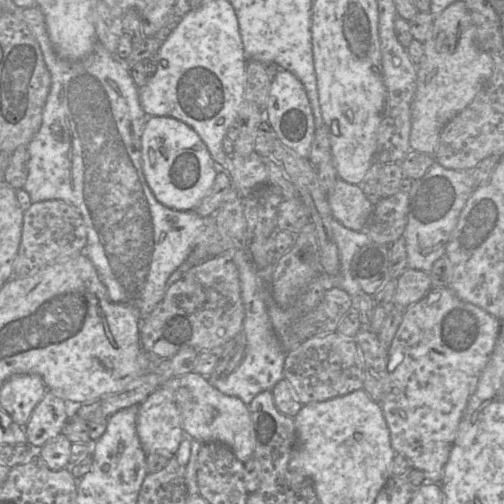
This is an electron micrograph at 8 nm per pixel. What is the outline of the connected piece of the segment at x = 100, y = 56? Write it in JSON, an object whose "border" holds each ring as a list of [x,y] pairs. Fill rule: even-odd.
{"border":[[[41,9],[37,20],[40,20],[40,18],[45,46],[48,53],[44,54],[43,50],[41,51],[51,75],[51,86],[43,108],[41,127],[27,145],[30,160],[28,176],[23,186],[23,190],[29,194],[32,203],[46,200],[62,200],[78,210],[87,231],[87,242],[84,253],[95,267],[102,283],[107,289],[110,299],[116,303],[134,305],[139,310],[140,321],[142,322],[142,320],[147,318],[163,299],[169,276],[187,259],[192,250],[194,241],[203,226],[204,219],[193,210],[178,211],[164,206],[157,201],[145,180],[142,171],[141,137],[149,116],[144,112],[141,106],[138,87],[135,85],[130,75],[130,70],[125,67],[123,62],[118,59],[116,55],[112,55],[99,41],[96,41],[93,51],[83,60],[69,61],[62,58],[51,43],[45,17]]]}

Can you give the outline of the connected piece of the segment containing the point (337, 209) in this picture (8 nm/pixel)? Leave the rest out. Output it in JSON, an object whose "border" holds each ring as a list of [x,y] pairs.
{"border":[[[340,178],[327,193],[327,201],[333,217],[354,231],[364,230],[374,208],[359,185]]]}

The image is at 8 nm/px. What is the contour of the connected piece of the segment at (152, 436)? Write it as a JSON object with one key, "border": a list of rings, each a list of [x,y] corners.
{"border":[[[158,388],[138,406],[136,430],[146,456],[154,452],[176,453],[184,430],[170,391]]]}

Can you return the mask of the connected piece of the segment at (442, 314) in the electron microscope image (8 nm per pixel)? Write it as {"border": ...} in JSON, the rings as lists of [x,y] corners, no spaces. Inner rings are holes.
{"border":[[[448,287],[432,288],[422,299],[406,308],[404,312],[402,322],[388,349],[388,379],[385,394],[380,402],[380,406],[390,431],[393,449],[396,453],[401,453],[408,457],[413,468],[419,469],[424,473],[427,482],[439,483],[443,477],[444,468],[449,461],[463,414],[471,396],[477,388],[482,372],[492,357],[499,331],[500,322],[495,316],[472,303],[461,300]]]}

